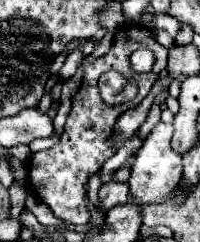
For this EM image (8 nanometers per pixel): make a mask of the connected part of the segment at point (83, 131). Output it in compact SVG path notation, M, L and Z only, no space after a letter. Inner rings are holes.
M140 29L136 33L118 33L114 37L114 45L112 49L92 61L86 71L84 71L84 79L82 79L82 85L78 89L78 93L72 97L72 109L70 109L70 115L68 115L68 121L64 125L64 133L58 141L58 145L54 145L52 149L46 149L46 151L40 151L40 153L34 153L32 155L32 165L30 165L30 171L28 171L28 177L30 177L30 183L36 191L36 195L52 209L52 213L64 221L66 225L84 225L88 223L88 207L86 207L86 183L88 183L88 177L92 173L98 173L104 165L104 161L110 157L110 143L108 143L108 135L112 133L112 127L116 123L116 119L130 107L130 105L138 105L150 91L150 87L154 85L154 81L158 79L158 73L166 67L168 63L168 49L164 49L154 37L150 31L146 29ZM138 47L148 47L154 51L156 55L156 63L154 63L154 69L150 73L144 73L144 75L134 75L130 71L130 55L132 51L136 51ZM106 71L118 71L120 75L124 75L126 79L132 79L136 85L138 85L138 95L134 97L134 101L130 101L128 105L116 105L116 107L108 107L102 103L100 95L98 95L98 77Z

